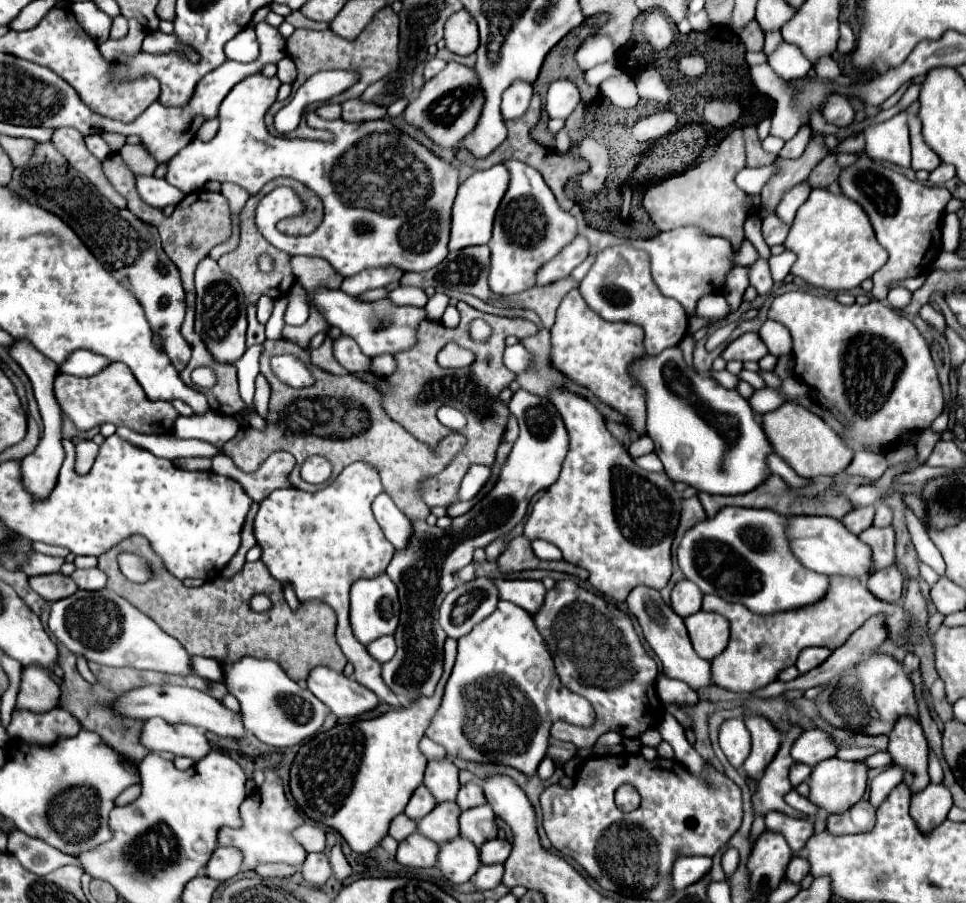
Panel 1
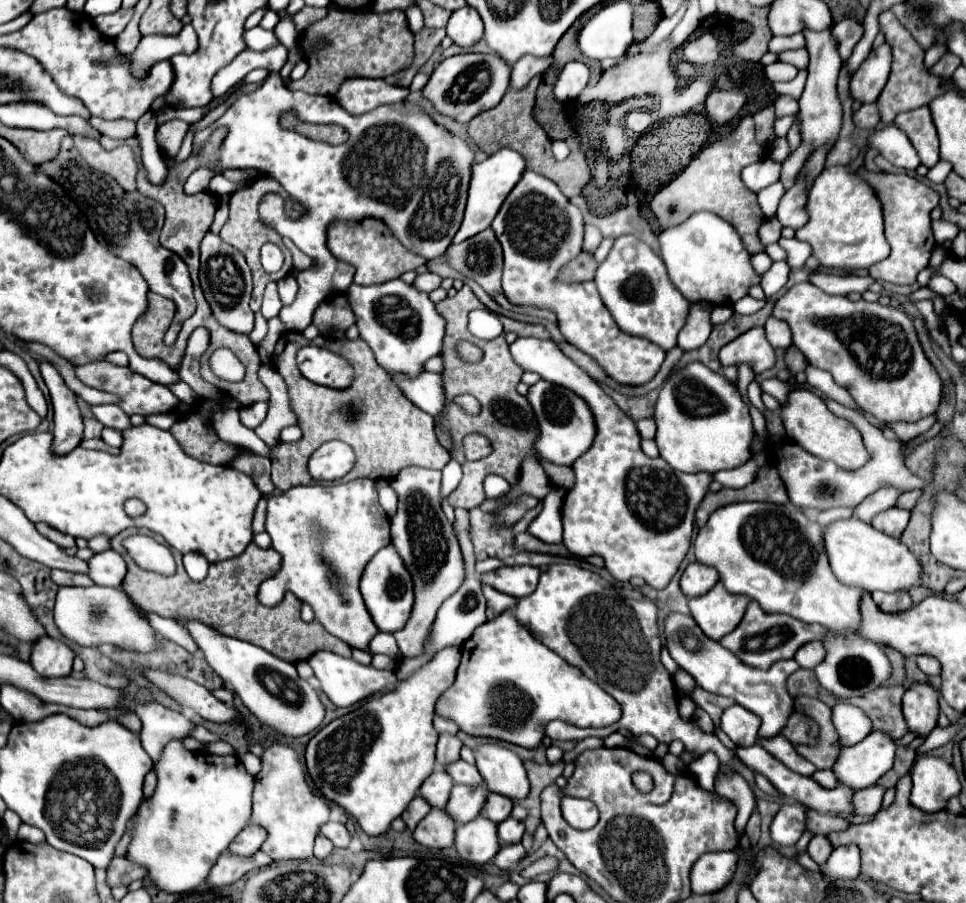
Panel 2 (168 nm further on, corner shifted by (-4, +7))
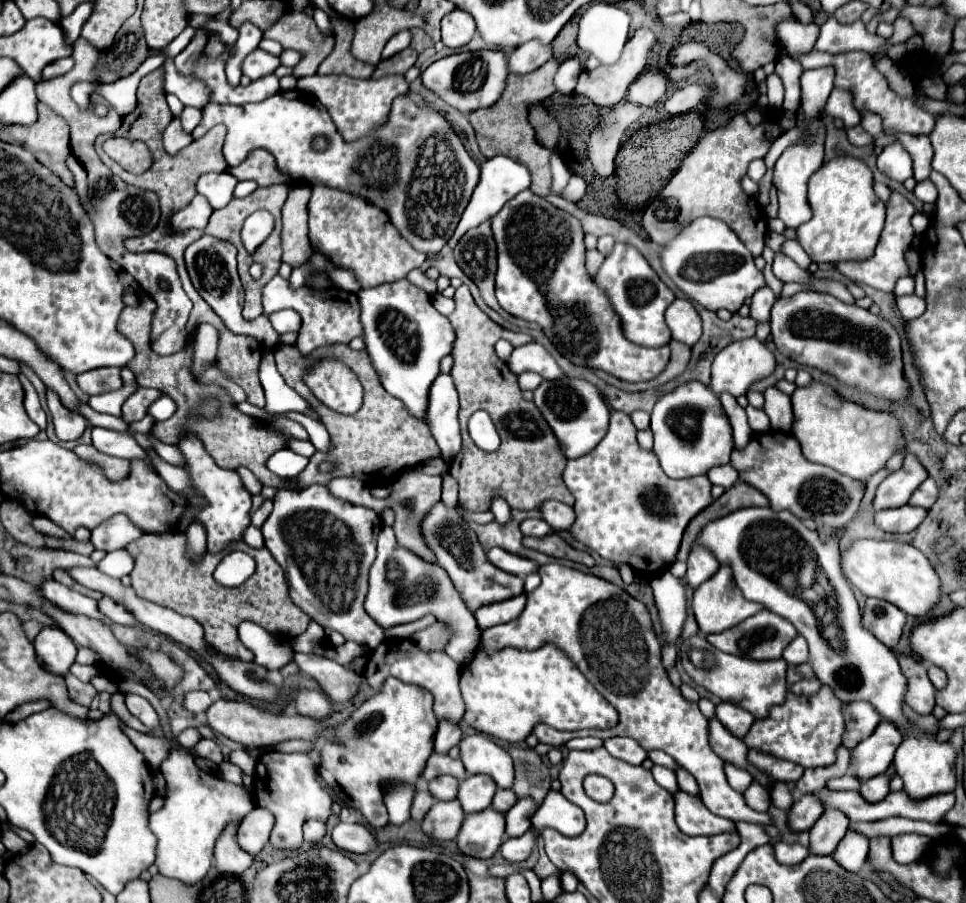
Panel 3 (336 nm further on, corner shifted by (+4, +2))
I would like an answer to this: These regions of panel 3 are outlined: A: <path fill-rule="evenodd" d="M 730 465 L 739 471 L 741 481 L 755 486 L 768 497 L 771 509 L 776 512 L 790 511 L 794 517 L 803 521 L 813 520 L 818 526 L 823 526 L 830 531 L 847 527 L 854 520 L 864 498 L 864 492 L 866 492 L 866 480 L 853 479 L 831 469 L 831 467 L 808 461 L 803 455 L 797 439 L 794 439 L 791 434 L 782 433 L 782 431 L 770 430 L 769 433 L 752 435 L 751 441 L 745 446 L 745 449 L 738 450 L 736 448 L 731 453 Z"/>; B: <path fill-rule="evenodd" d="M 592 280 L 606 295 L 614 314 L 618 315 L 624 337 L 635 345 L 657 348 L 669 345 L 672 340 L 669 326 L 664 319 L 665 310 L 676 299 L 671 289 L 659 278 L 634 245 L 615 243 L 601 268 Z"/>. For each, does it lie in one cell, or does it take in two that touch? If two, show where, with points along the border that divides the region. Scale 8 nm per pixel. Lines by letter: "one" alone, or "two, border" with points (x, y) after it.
A: one
B: one

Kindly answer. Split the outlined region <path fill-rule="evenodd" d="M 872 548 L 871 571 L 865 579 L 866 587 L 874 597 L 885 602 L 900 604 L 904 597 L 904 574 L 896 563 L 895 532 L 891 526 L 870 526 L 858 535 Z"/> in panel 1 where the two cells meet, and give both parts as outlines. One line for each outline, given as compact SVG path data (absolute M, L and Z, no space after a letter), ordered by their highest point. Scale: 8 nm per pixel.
M870 526L858 536L862 542L872 548L872 566L868 576L896 562L894 550L896 539L891 526L882 528Z
M896 562L892 566L884 567L865 579L866 587L874 597L885 602L900 604L904 597L904 574Z

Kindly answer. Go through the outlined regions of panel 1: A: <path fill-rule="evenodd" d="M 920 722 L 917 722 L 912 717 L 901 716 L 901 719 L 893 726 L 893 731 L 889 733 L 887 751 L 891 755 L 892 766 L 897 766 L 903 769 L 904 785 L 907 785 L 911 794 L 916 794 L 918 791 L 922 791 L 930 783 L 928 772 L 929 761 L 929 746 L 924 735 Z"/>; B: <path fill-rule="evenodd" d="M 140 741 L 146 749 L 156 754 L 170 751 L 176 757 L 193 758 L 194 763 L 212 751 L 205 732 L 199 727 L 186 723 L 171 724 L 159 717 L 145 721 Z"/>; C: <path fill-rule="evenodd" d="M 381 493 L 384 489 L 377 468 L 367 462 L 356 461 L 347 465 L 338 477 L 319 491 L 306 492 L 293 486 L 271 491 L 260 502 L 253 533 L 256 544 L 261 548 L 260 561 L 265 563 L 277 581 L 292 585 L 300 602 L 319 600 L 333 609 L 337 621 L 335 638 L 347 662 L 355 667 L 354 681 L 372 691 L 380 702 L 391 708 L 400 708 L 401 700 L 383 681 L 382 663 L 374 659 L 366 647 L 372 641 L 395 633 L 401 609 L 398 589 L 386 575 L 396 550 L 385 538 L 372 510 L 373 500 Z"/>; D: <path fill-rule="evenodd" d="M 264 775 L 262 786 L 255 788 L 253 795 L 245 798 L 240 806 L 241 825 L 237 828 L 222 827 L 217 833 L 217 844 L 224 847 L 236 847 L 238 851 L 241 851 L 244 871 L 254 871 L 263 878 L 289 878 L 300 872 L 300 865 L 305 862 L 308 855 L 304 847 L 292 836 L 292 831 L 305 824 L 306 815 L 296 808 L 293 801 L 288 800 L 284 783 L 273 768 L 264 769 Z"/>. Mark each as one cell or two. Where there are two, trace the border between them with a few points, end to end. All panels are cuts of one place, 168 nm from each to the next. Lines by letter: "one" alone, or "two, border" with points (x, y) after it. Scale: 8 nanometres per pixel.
A: one
B: one
C: two, border (385, 574), (374, 578), (359, 578), (349, 590), (350, 628), (352, 634), (365, 646)
D: two, border (299, 866), (272, 862), (259, 864), (253, 870)

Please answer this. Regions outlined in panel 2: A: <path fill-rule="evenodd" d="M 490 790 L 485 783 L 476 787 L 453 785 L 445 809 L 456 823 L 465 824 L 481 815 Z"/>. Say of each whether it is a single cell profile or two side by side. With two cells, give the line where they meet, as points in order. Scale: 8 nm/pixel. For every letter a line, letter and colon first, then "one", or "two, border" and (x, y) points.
A: one

